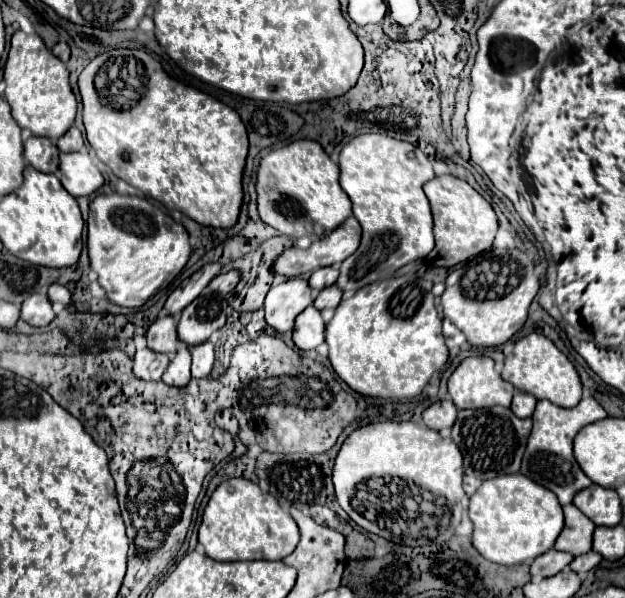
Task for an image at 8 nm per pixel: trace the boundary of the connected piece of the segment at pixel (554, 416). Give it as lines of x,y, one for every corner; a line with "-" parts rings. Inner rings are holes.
593,397
581,399
581,403
573,409
561,409
561,407
553,405
551,401
537,401
537,409
533,413
533,431
527,441
521,473
525,477
533,479
535,483
551,489
557,495
561,505
571,503
571,499
577,491
591,485
589,477
581,471
581,467
577,465
577,461
573,457
573,437
577,435
577,431
581,427
595,423
599,419
605,419
605,417
607,417
605,409

